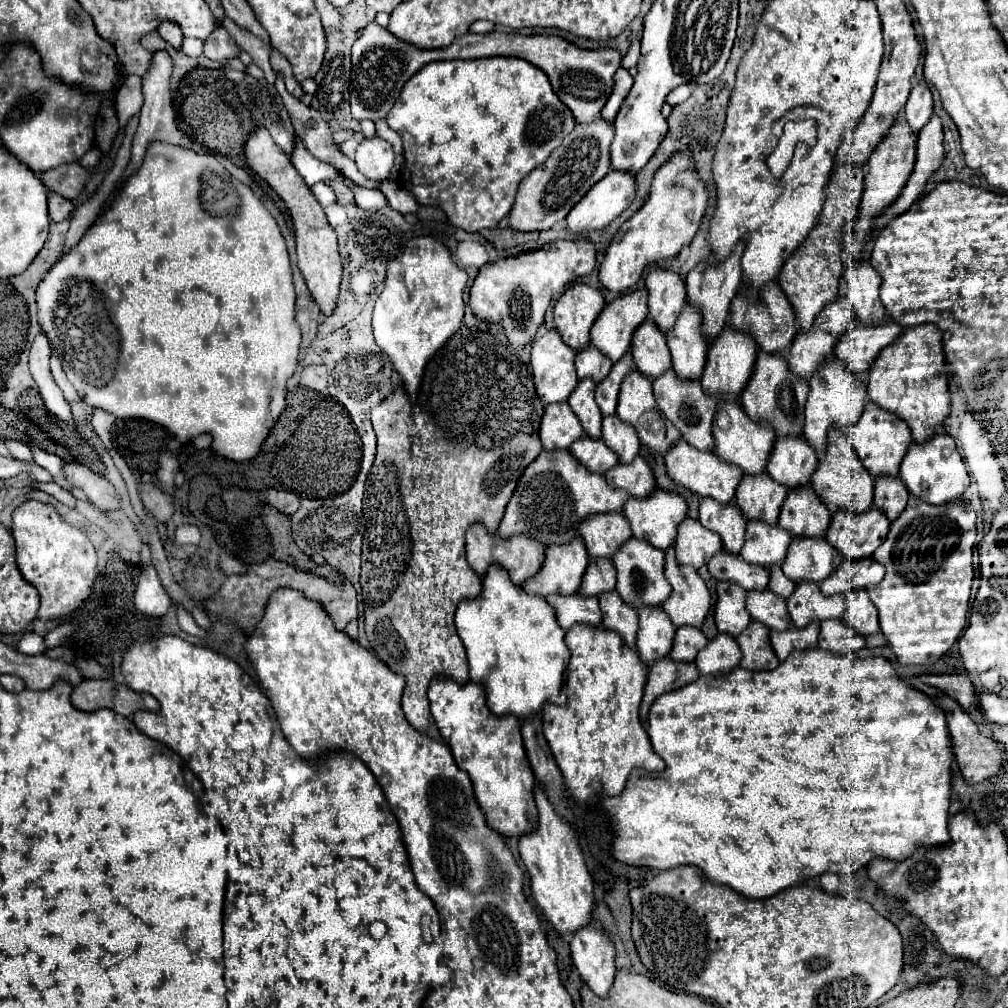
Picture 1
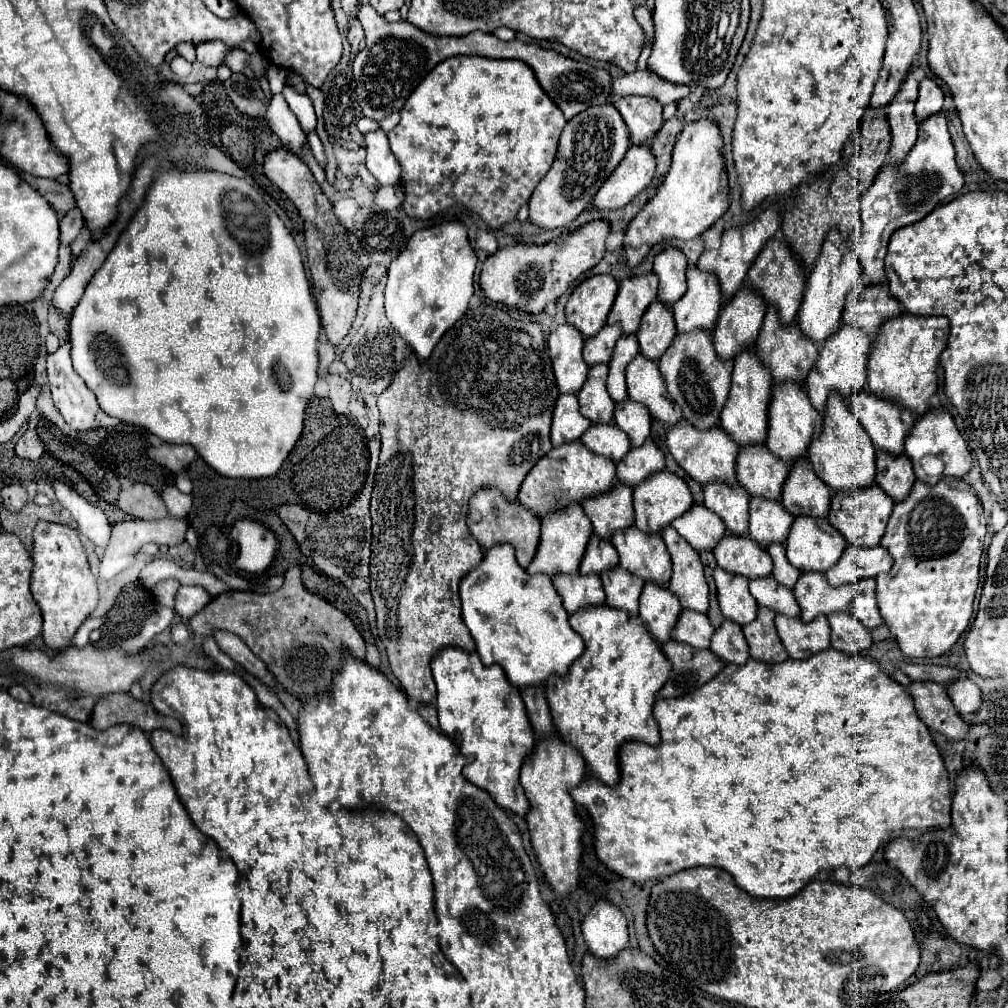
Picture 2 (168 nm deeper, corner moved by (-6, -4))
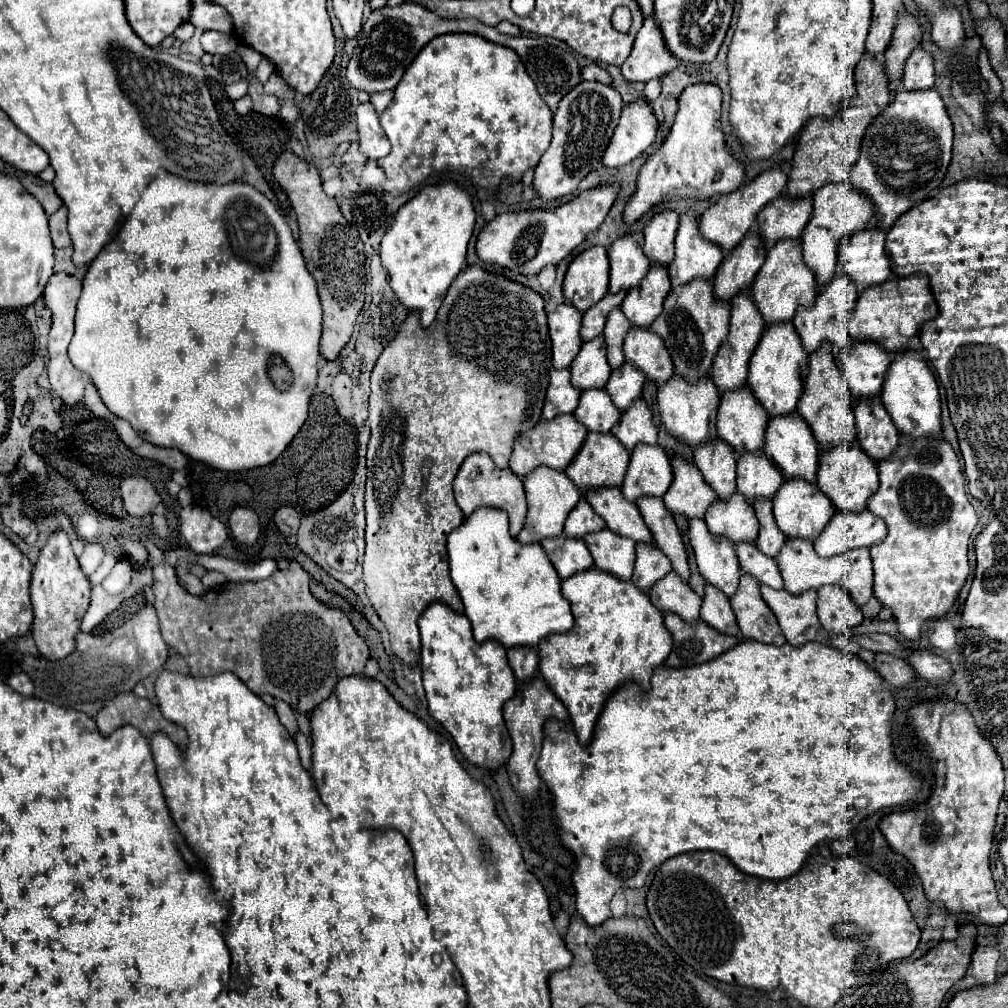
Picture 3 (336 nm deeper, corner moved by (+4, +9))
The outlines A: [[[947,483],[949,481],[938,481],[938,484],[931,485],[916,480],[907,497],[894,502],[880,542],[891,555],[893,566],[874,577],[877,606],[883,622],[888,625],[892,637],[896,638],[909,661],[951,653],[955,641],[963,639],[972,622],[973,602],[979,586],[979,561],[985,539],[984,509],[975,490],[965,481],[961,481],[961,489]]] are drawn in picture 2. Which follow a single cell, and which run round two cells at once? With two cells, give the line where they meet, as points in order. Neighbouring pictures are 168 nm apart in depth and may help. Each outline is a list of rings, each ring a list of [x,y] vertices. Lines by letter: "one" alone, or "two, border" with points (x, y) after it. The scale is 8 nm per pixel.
A: one

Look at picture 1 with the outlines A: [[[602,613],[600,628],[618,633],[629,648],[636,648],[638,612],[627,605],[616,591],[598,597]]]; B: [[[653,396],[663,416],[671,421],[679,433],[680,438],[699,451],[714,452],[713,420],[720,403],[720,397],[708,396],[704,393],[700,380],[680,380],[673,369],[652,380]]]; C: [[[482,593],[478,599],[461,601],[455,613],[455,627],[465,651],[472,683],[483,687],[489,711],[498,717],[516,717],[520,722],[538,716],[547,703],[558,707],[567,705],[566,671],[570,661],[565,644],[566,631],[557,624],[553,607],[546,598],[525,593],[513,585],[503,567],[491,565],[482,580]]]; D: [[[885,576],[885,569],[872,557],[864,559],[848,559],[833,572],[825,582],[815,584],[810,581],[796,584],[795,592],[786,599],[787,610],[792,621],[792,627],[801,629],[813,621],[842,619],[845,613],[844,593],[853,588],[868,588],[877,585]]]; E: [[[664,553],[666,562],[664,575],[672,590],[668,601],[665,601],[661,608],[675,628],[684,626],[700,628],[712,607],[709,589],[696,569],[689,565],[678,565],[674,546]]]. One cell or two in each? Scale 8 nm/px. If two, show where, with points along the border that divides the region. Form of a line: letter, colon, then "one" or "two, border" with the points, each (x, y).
A: one
B: one
C: one
D: two, border (820, 584), (819, 589), (827, 596), (837, 593), (843, 594)
E: one

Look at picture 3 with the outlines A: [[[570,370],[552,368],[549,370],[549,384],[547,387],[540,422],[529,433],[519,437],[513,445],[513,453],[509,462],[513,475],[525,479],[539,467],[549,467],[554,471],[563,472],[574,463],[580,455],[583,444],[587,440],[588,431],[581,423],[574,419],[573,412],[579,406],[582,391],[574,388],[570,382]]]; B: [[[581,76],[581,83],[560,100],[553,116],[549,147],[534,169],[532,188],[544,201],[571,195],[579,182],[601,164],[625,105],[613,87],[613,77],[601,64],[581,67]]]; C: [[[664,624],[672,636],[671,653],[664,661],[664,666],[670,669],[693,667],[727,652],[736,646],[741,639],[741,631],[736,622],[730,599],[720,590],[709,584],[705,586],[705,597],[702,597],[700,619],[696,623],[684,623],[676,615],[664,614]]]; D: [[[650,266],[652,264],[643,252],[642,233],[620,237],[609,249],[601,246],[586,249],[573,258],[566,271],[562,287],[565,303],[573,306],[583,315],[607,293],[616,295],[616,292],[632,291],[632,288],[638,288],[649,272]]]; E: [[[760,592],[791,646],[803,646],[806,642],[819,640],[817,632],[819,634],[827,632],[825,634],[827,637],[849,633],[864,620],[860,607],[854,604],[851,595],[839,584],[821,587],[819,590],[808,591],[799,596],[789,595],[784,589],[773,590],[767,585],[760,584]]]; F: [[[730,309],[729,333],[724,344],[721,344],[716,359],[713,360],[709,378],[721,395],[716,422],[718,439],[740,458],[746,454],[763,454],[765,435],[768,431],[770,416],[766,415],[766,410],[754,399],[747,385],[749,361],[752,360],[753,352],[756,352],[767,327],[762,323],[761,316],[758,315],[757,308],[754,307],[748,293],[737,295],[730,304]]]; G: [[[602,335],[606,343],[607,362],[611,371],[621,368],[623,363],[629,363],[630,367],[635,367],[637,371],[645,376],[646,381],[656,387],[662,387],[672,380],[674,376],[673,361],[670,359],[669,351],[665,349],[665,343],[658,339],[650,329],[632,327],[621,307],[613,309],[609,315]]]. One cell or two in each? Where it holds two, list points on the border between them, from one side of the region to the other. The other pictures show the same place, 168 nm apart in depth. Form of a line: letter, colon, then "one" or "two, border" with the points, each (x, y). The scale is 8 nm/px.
A: two, border (571, 415), (561, 414), (552, 420), (542, 420)
B: two, border (582, 80), (594, 80), (612, 87)
C: two, border (700, 619), (722, 633), (740, 637)
D: two, border (608, 249), (609, 271), (608, 292)
E: two, border (816, 590), (817, 617), (821, 631)
F: two, border (746, 385), (742, 389), (721, 395)
G: two, border (632, 327), (624, 335), (621, 345), (624, 362)

